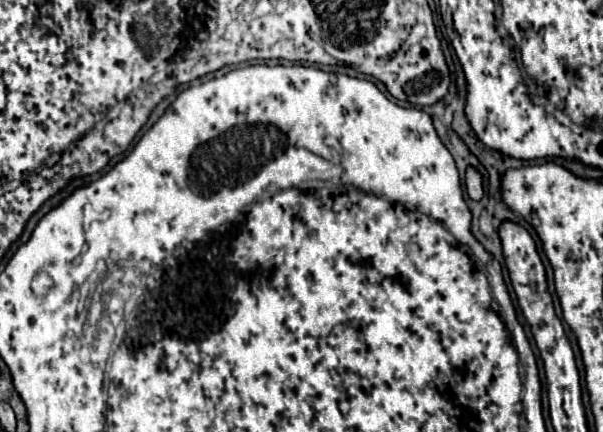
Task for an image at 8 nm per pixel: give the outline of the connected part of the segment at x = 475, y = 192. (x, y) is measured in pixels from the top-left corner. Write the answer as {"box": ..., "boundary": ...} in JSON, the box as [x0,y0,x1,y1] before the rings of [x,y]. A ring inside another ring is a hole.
{"box":[465,167,483,201],"boundary":[[[467,167],[467,175],[465,175],[465,187],[467,187],[467,195],[473,201],[481,201],[483,199],[483,177],[475,167]]]}

